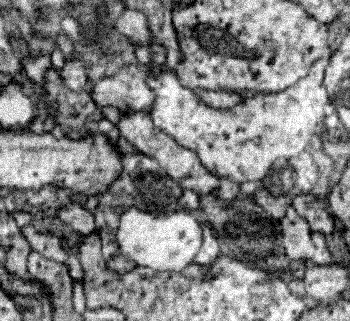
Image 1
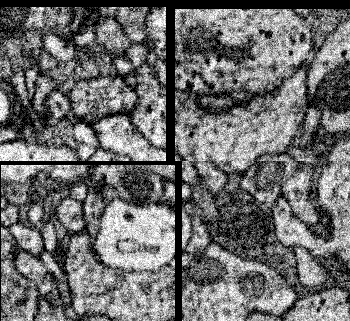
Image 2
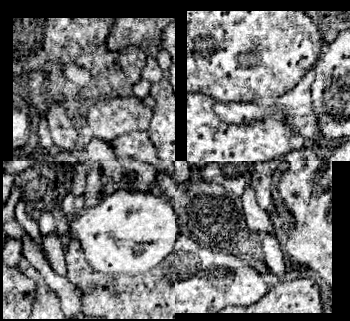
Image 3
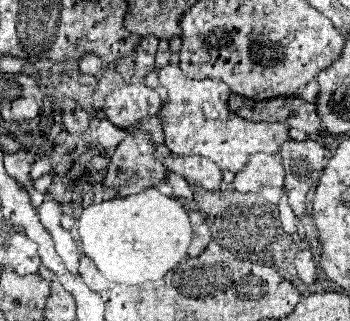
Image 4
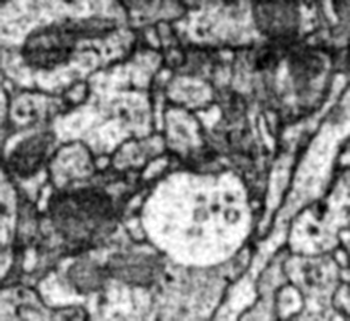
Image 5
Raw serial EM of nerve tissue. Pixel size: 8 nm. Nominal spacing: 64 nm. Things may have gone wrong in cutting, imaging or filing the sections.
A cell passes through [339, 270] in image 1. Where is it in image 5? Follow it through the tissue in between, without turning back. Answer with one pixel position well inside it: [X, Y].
[29, 258]

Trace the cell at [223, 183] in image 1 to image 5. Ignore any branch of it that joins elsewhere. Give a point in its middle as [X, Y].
[133, 155]

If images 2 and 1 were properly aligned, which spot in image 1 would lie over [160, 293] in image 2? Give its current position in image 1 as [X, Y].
[173, 296]

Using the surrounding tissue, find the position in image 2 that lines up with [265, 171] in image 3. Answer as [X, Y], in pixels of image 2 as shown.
[295, 177]

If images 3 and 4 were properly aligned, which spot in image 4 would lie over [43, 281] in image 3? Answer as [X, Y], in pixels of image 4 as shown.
[57, 283]

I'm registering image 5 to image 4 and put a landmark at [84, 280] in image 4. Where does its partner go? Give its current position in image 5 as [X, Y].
[248, 259]

